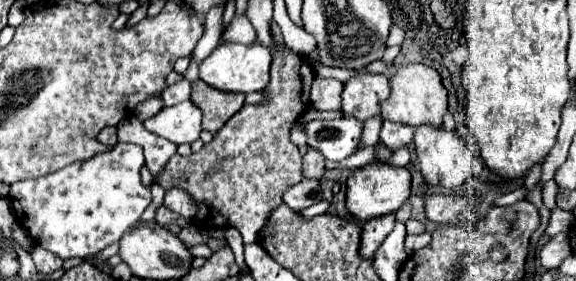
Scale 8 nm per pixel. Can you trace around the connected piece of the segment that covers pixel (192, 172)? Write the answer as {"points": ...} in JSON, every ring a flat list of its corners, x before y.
{"points":[[271,21,273,31,273,63,271,81,265,89,267,101,243,105,215,139,189,157,173,155,159,183,169,187,185,187,203,211,205,227,237,227,245,243,255,243,259,229,265,225,265,215,283,201,283,193,303,179,303,157,291,143,291,125,309,109,309,89,315,79,309,59,291,51,281,35,281,29]]}

